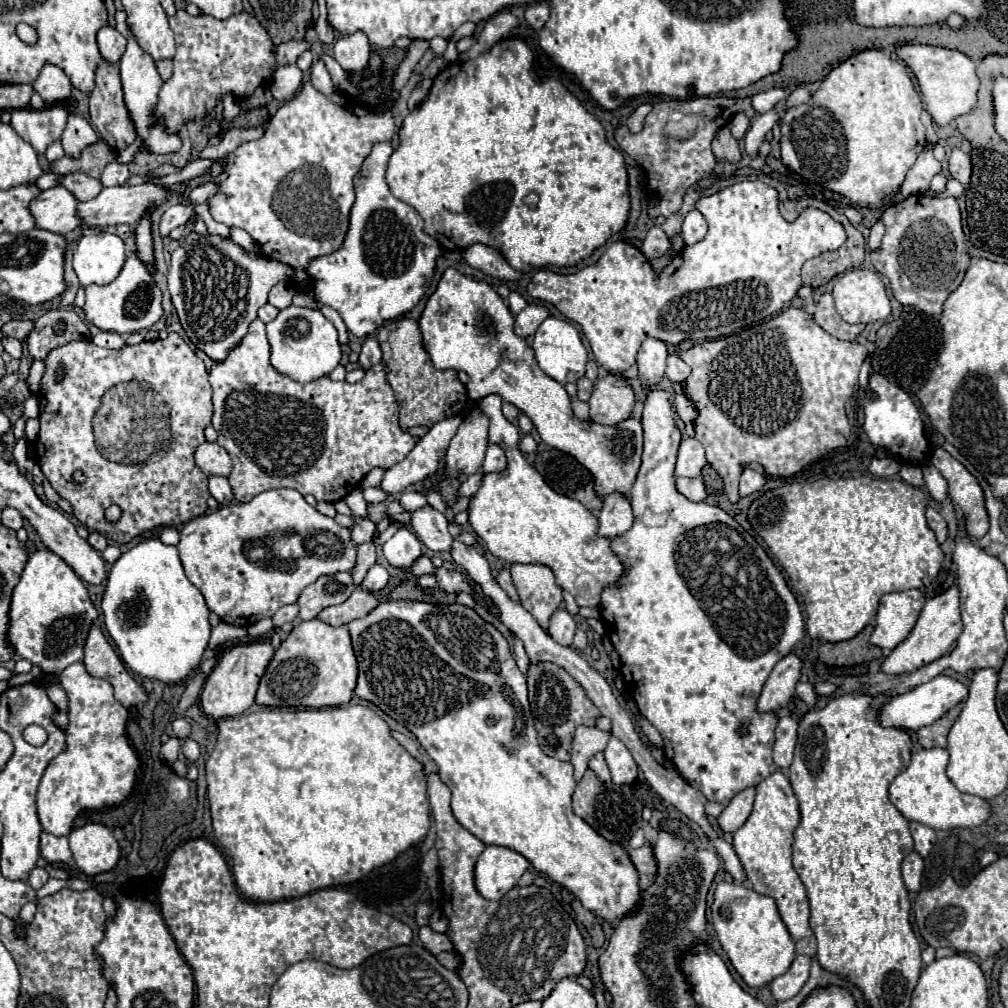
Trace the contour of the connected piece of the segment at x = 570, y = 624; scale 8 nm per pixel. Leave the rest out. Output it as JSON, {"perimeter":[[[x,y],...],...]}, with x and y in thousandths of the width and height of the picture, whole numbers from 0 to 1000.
{"perimeter":[[[552,604],[546,612],[546,620],[544,620],[544,628],[550,636],[554,636],[556,640],[567,640],[567,632],[571,626],[571,618],[567,614],[567,610],[562,604]]]}

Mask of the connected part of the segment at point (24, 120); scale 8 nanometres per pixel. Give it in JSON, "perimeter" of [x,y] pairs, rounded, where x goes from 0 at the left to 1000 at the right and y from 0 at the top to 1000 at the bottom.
{"perimeter":[[[48,104],[42,110],[34,108],[16,108],[12,110],[10,124],[14,130],[34,146],[34,150],[40,156],[40,162],[44,162],[44,150],[50,142],[58,140],[62,136],[62,130],[65,126],[65,108],[60,104]]]}

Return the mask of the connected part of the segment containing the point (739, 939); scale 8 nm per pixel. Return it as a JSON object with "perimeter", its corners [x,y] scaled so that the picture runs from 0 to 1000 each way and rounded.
{"perimeter":[[[712,876],[705,913],[708,914],[716,941],[742,979],[752,981],[778,967],[790,949],[788,932],[772,906],[770,894],[762,888],[754,888],[748,882],[730,876]]]}

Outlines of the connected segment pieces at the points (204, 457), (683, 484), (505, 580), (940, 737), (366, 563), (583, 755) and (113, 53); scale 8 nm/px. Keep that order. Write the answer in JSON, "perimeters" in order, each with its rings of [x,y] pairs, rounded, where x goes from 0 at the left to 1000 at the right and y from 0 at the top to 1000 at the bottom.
{"perimeters":[[[[200,439],[194,445],[194,461],[204,469],[204,471],[220,471],[226,473],[230,467],[230,455],[228,451],[218,445],[216,439]]],[[[671,475],[671,485],[685,497],[698,497],[702,491],[696,475]]],[[[496,564],[494,566],[494,578],[496,578],[496,582],[510,594],[510,596],[514,596],[514,588],[512,588],[512,584],[510,584],[510,580],[508,580],[508,574],[506,574],[506,566],[504,564]]],[[[954,699],[946,701],[944,705],[940,705],[940,707],[938,707],[935,713],[931,713],[929,717],[911,723],[909,729],[911,729],[913,739],[915,739],[917,743],[925,743],[925,741],[938,741],[940,725],[942,725],[942,721],[946,719],[948,711],[952,709],[952,703],[954,703]]],[[[361,539],[361,541],[355,541],[355,553],[353,553],[353,561],[351,564],[347,566],[349,568],[349,576],[353,582],[357,582],[357,578],[361,576],[365,564],[373,559],[373,543],[371,539]]],[[[575,721],[571,723],[569,729],[569,737],[567,737],[567,761],[569,761],[569,773],[575,775],[575,771],[579,769],[579,765],[583,763],[583,755],[589,747],[599,745],[603,739],[605,727],[603,725],[595,725],[593,721]]],[[[101,27],[97,33],[97,45],[101,59],[115,64],[125,51],[125,39],[113,27]]]]}

